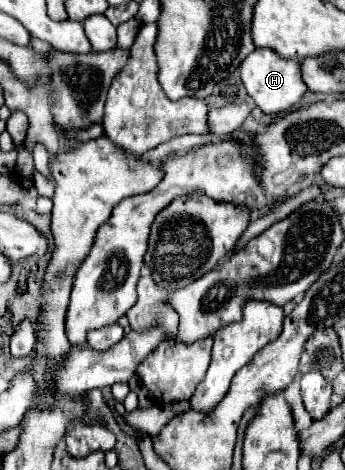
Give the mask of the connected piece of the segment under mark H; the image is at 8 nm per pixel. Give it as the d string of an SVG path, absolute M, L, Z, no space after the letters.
M256 49L240 63L240 75L242 83L246 87L246 93L254 99L254 103L270 115L290 113L296 103L306 95L308 87L304 87L302 73L300 73L300 61L294 59L282 59L272 49Z

